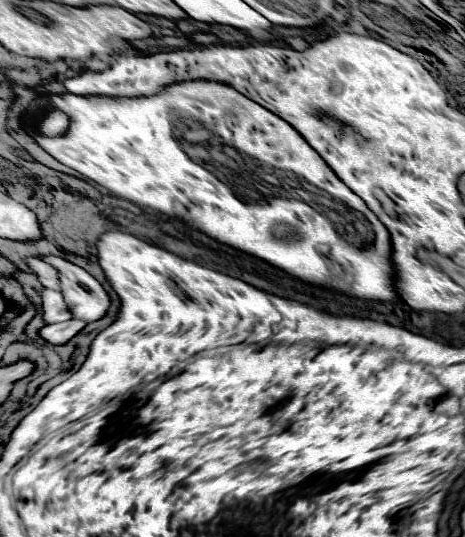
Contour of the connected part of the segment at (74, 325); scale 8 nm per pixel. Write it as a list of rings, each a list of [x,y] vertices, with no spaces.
[[[71,318],[67,322],[61,322],[61,324],[45,324],[41,330],[39,330],[39,336],[49,342],[49,344],[65,344],[69,338],[73,338],[81,328],[85,326],[83,320],[77,320],[77,318]]]

